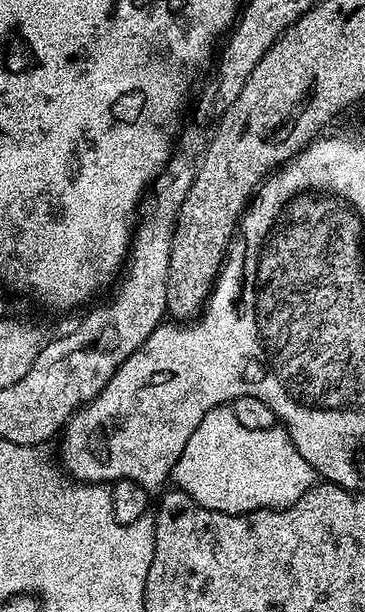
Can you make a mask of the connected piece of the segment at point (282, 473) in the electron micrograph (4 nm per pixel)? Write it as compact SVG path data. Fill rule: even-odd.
M222 406L212 408L203 422L195 426L195 434L187 438L187 446L173 467L171 480L180 491L199 502L199 506L242 516L260 508L291 506L313 487L315 473L284 427L247 430L235 418L232 407Z

